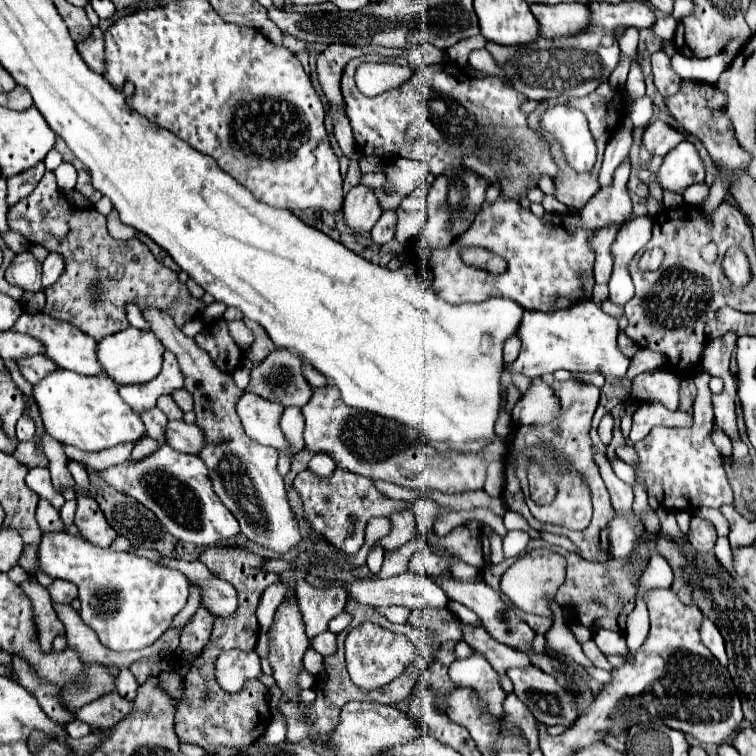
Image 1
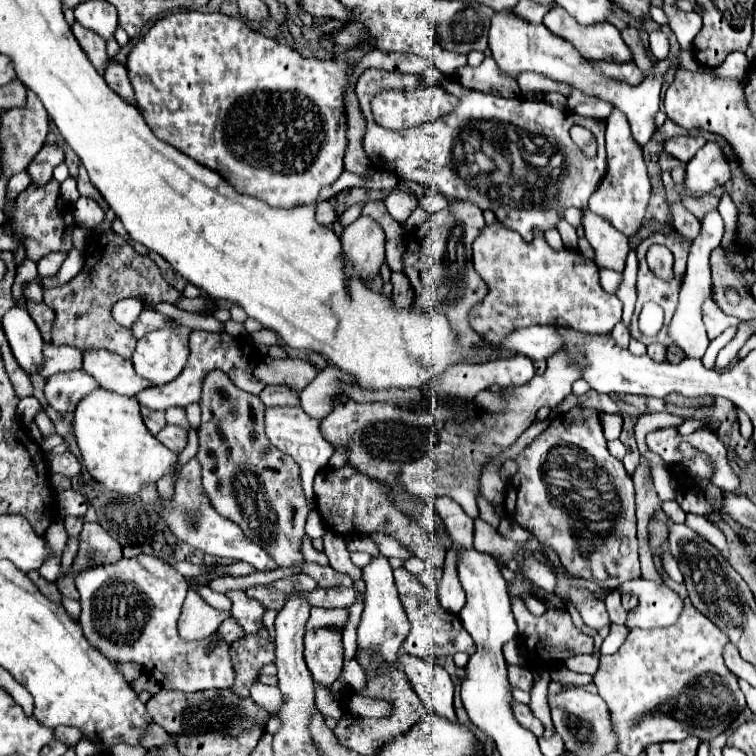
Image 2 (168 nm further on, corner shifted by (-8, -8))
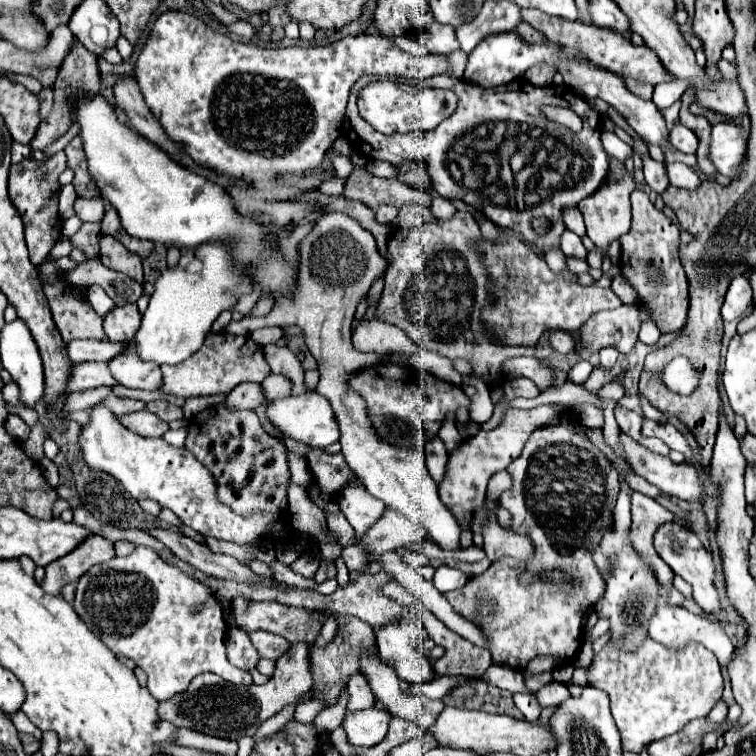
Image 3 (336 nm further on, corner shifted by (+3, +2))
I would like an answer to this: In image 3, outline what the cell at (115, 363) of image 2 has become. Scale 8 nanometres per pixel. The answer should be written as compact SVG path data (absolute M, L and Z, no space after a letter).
M131 349L129 353L123 353L121 357L115 357L109 363L109 369L113 377L117 377L117 381L129 389L155 391L163 385L163 375L159 365L155 365L153 361L143 361L135 353L135 349Z

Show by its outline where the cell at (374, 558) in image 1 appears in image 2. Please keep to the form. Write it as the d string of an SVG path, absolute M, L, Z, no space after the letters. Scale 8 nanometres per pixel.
M384 555L374 557L362 569L362 577L366 579L366 603L364 603L362 621L360 621L360 627L358 627L358 649L360 649L358 663L364 669L376 671L376 665L374 665L372 655L370 655L370 649L378 651L386 661L396 661L400 645L402 645L404 637L410 631L410 623L408 623L408 617L406 617L404 607L400 603L394 582L393 569Z

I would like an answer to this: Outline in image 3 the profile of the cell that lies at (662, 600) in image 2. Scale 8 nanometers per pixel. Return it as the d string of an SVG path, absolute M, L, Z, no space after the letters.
M661 587L661 599L659 599L659 605L657 605L657 613L655 613L653 621L649 621L649 635L651 635L651 639L655 639L657 643L665 645L667 649L681 649L689 641L699 641L699 643L703 643L707 649L711 649L717 655L717 659L719 659L719 663L723 667L727 667L731 651L733 651L733 643L725 635L721 623L707 621L707 619L697 617L697 615L693 615L693 613L689 613L685 609L679 609L679 607L669 607L665 597L667 597L667 591L665 591L665 587Z

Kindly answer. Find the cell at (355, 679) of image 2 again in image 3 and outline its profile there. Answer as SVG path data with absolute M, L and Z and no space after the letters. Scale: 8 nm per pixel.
M353 675L351 681L349 681L349 685L347 685L347 689L349 689L347 709L349 709L351 713L363 711L363 709L371 709L371 707L377 703L377 699L375 699L375 695L373 695L369 683L367 683L365 677L361 677L361 675Z

